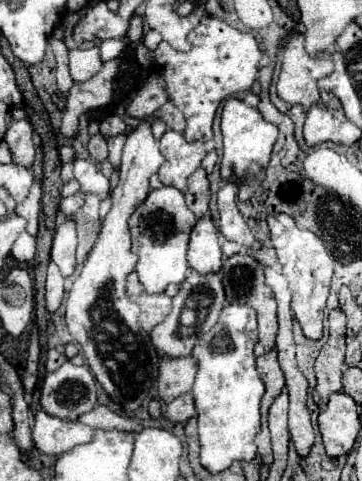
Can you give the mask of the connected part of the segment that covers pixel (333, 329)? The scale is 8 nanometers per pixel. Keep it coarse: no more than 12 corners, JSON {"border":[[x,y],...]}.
{"border":[[329,312],[329,340],[321,348],[313,400],[341,390],[345,316]]}

